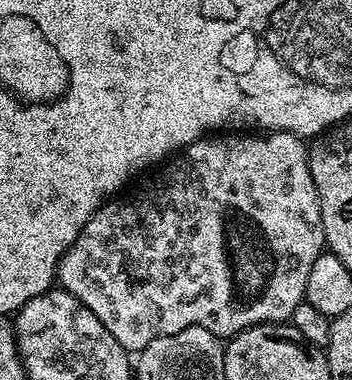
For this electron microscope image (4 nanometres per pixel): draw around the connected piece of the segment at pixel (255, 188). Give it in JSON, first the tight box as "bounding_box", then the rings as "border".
{"bounding_box":[56,132,326,352],"border":[[[226,132],[221,136],[203,136],[199,138],[198,141],[193,142],[191,146],[186,147],[186,149],[181,151],[177,156],[171,157],[169,161],[161,167],[161,170],[162,174],[156,175],[151,182],[144,183],[139,190],[134,190],[131,194],[123,193],[121,196],[115,196],[99,206],[97,212],[88,220],[88,224],[84,224],[84,228],[80,232],[78,239],[62,253],[62,259],[58,262],[58,273],[56,275],[57,285],[61,287],[61,289],[67,290],[72,296],[76,296],[76,300],[80,300],[84,303],[96,316],[96,320],[100,320],[100,324],[104,324],[104,328],[108,328],[108,332],[112,332],[112,336],[116,336],[118,343],[128,352],[141,352],[148,344],[152,344],[152,340],[156,340],[160,336],[175,334],[189,326],[199,326],[219,336],[233,336],[239,334],[242,330],[247,330],[250,326],[259,326],[261,322],[285,323],[287,320],[293,319],[294,309],[300,305],[306,297],[308,272],[312,272],[312,264],[316,264],[316,260],[324,252],[324,247],[326,246],[324,224],[322,223],[322,213],[320,212],[320,200],[316,192],[316,184],[312,180],[307,143],[299,138],[298,135],[287,134],[285,132],[266,132],[261,136],[254,132]]]}

